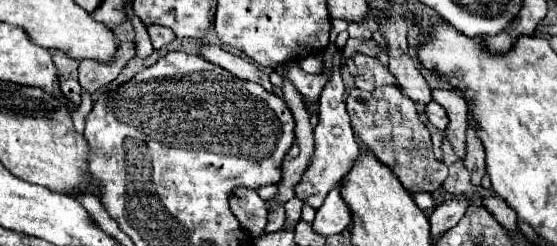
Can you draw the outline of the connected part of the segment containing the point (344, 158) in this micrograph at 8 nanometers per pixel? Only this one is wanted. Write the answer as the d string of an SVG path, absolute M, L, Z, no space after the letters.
M335 50L333 54L333 68L331 68L331 78L325 84L321 98L319 98L319 124L315 126L315 152L309 160L309 166L303 178L299 180L299 186L295 188L295 196L301 196L301 200L305 204L309 204L311 208L319 210L323 200L327 198L327 188L335 188L335 184L339 184L343 180L343 176L349 172L349 168L353 166L353 160L359 154L359 144L355 140L355 134L351 130L349 124L349 114L345 110L345 102L343 102L343 80L341 80L341 52Z

